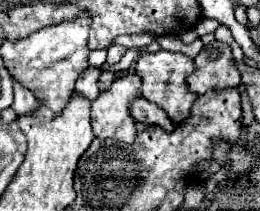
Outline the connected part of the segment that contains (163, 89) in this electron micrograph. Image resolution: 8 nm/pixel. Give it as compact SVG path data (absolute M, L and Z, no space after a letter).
M162 49L158 53L144 53L136 63L136 73L142 77L140 93L144 99L160 105L174 123L180 123L190 117L190 107L198 99L196 93L188 91L188 83L186 83L188 75L192 75L194 69L196 69L194 61L184 53L172 53Z

